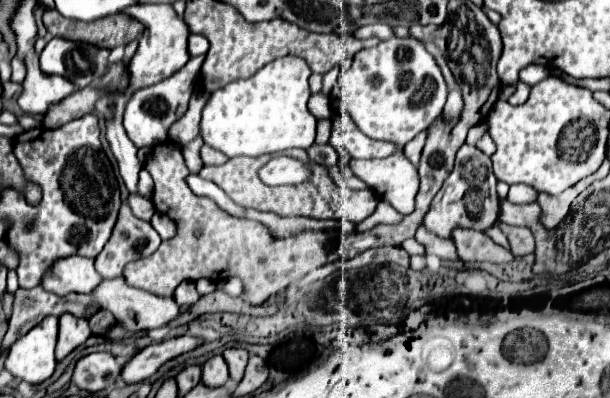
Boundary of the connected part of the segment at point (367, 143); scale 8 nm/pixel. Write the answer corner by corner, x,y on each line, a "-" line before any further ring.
338,108
338,112
332,118
332,138
330,144
340,152
340,154
350,154
352,158
386,158
392,152
400,152
400,146
392,142
380,142
374,138
364,136
358,126
354,124
352,116
344,110

